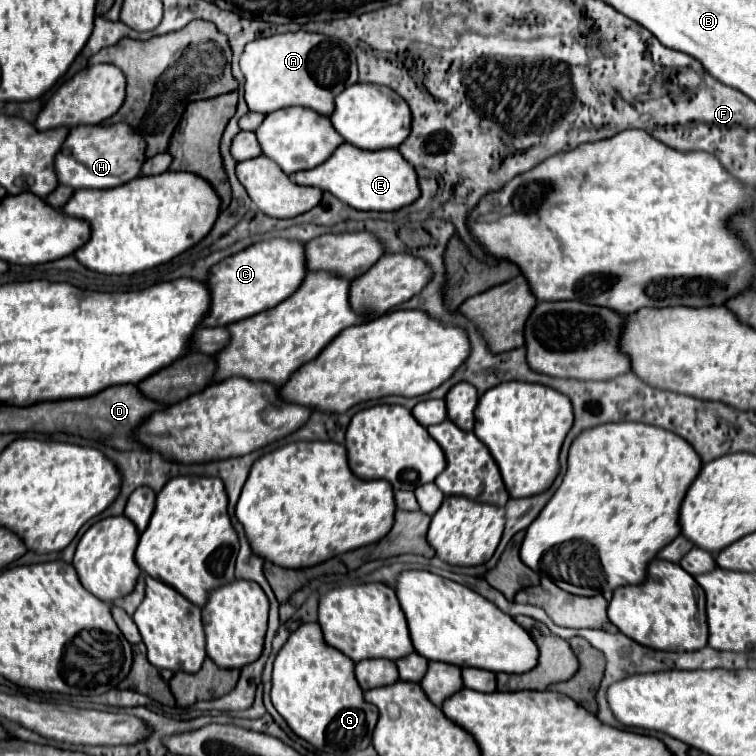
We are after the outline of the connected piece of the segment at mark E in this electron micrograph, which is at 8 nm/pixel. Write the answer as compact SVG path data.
M345 142L333 152L329 160L311 170L301 170L293 178L301 186L315 186L325 192L331 192L333 196L337 196L339 200L357 210L379 210L379 212L399 210L403 206L413 204L421 196L417 172L399 154L397 148L371 152L355 148L353 144Z

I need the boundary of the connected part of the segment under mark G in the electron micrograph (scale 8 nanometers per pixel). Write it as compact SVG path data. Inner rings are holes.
M301 624L279 650L273 664L271 700L275 710L285 718L289 728L299 738L307 740L317 750L331 754L355 754L359 750L365 750L371 744L371 734L379 718L377 708L363 698L363 690L355 678L355 662L323 640L319 624Z

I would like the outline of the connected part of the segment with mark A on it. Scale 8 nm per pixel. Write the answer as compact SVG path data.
M303 30L253 40L251 44L247 44L239 64L245 74L247 106L251 112L261 112L261 114L269 114L287 106L305 106L323 116L331 116L331 112L335 110L335 96L341 94L347 86L357 84L357 60L351 48L337 38L331 38L325 34L303 32Z

